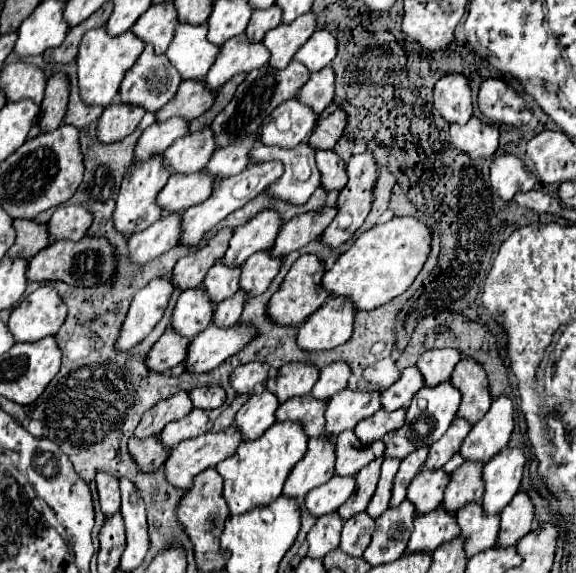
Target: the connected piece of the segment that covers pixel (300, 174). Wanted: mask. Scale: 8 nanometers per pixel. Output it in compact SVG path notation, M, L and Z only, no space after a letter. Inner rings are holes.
M301 143L297 145L295 149L279 149L279 147L267 147L267 145L257 145L255 149L251 149L249 153L249 163L255 165L255 163L267 163L267 161L281 161L285 171L283 175L271 183L267 187L267 193L273 197L273 199L281 199L285 203L291 203L291 205L305 205L309 201L309 197L313 195L313 191L321 185L319 181L319 169L315 167L315 149L307 147L307 143Z

